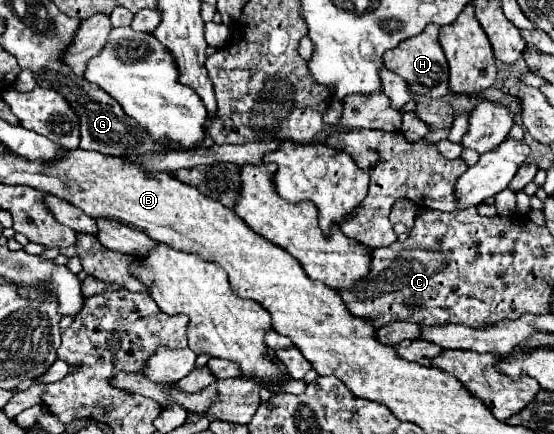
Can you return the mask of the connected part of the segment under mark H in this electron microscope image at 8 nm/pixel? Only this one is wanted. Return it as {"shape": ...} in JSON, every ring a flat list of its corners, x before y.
{"shape":[[430,24,422,34,414,36,410,40,404,40,402,44,398,44,398,48,388,50,382,56,384,66,388,70,396,72,398,76,402,76,414,94,430,96,430,98,446,98,446,96,450,96,448,62,444,58,442,46,438,42,438,32,440,32,440,26,438,24]]}

